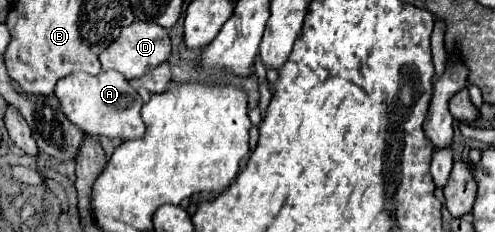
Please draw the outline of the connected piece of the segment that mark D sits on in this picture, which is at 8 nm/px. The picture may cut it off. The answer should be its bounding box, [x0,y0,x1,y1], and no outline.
[99,22,171,80]

